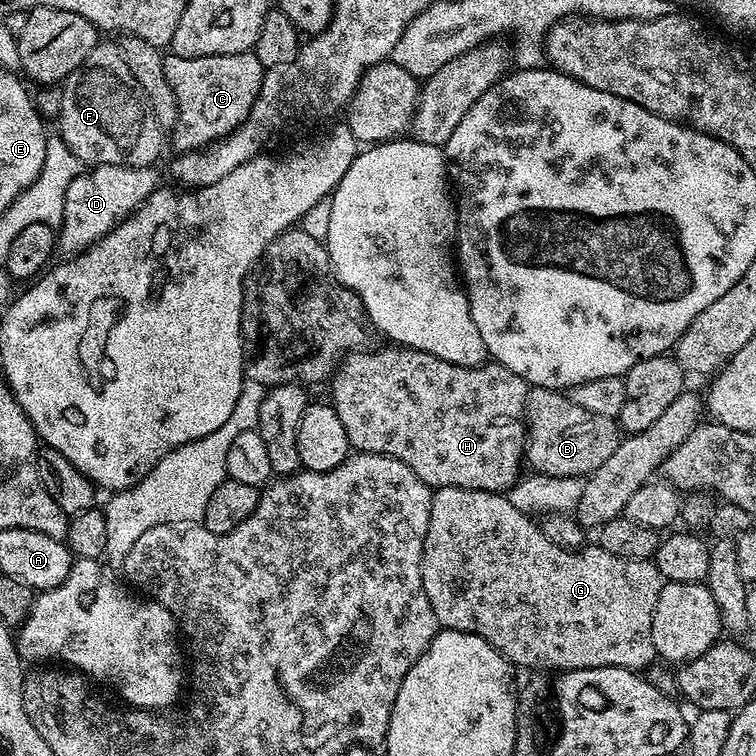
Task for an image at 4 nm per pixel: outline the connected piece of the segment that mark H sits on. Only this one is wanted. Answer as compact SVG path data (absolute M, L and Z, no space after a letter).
M388 346L392 348L380 348L377 352L369 350L357 350L341 359L337 363L331 377L332 397L330 403L332 409L338 414L342 426L346 430L346 438L349 445L357 452L373 452L390 458L398 458L398 462L406 462L422 482L426 482L429 488L483 488L485 492L507 493L508 489L522 476L520 471L526 460L526 398L530 385L514 370L506 370L506 366L495 362L485 362L474 366L458 366L454 362L446 362L442 358L434 358L434 354L426 354L417 348L405 348L403 346Z

